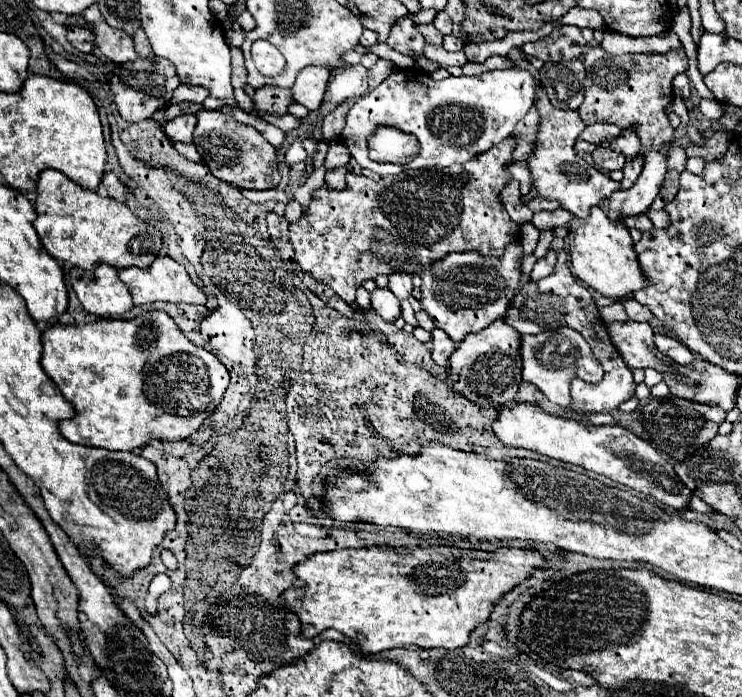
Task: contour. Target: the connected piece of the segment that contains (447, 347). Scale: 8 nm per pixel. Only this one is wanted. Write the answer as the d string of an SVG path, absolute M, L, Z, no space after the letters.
M434 328L432 330L432 360L438 366L448 366L448 360L454 350L456 350L456 344L448 338L448 334L444 334L444 330Z

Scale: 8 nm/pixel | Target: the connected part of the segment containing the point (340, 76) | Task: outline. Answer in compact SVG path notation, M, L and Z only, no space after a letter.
M342 66L340 70L334 70L324 94L324 102L320 108L320 114L326 116L332 112L338 104L342 104L348 98L360 98L368 92L368 80L366 80L366 68L364 66Z

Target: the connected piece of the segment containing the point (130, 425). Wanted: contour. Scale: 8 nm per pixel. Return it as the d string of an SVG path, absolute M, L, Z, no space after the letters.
M160 310L146 312L146 314L142 314L138 318L132 318L132 320L96 320L96 322L90 322L90 324L74 324L74 326L54 324L54 326L48 326L48 330L42 334L42 344L44 344L44 354L42 354L42 368L44 368L44 372L54 380L54 384L60 388L64 398L68 402L72 402L74 408L76 408L74 418L62 420L58 424L60 432L64 434L66 440L70 440L74 444L82 444L82 446L108 448L108 450L130 450L132 452L136 448L144 448L148 444L148 440L154 440L154 438L156 440L170 440L170 442L186 440L194 432L198 432L198 428L202 426L202 422L206 418L210 418L214 414L214 410L220 404L220 400L222 400L222 396L224 396L224 392L228 388L228 382L230 382L230 374L228 374L226 366L214 354L210 354L208 350L192 344L180 332L176 322L166 312L160 312Z

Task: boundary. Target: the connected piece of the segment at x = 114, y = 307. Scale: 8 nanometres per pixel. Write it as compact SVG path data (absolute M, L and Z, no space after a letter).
M100 264L92 272L72 268L70 282L88 314L110 318L134 308L128 286L118 278L118 270L108 264Z

